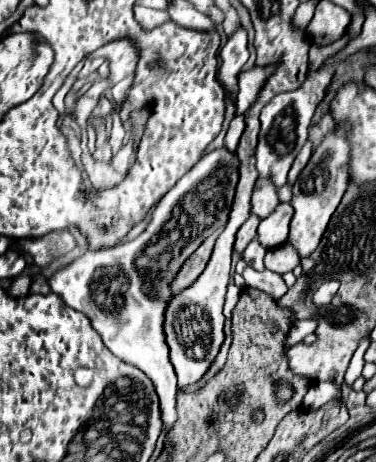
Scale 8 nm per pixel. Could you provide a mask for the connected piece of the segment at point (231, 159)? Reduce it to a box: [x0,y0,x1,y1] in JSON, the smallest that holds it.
[47,147,239,435]

